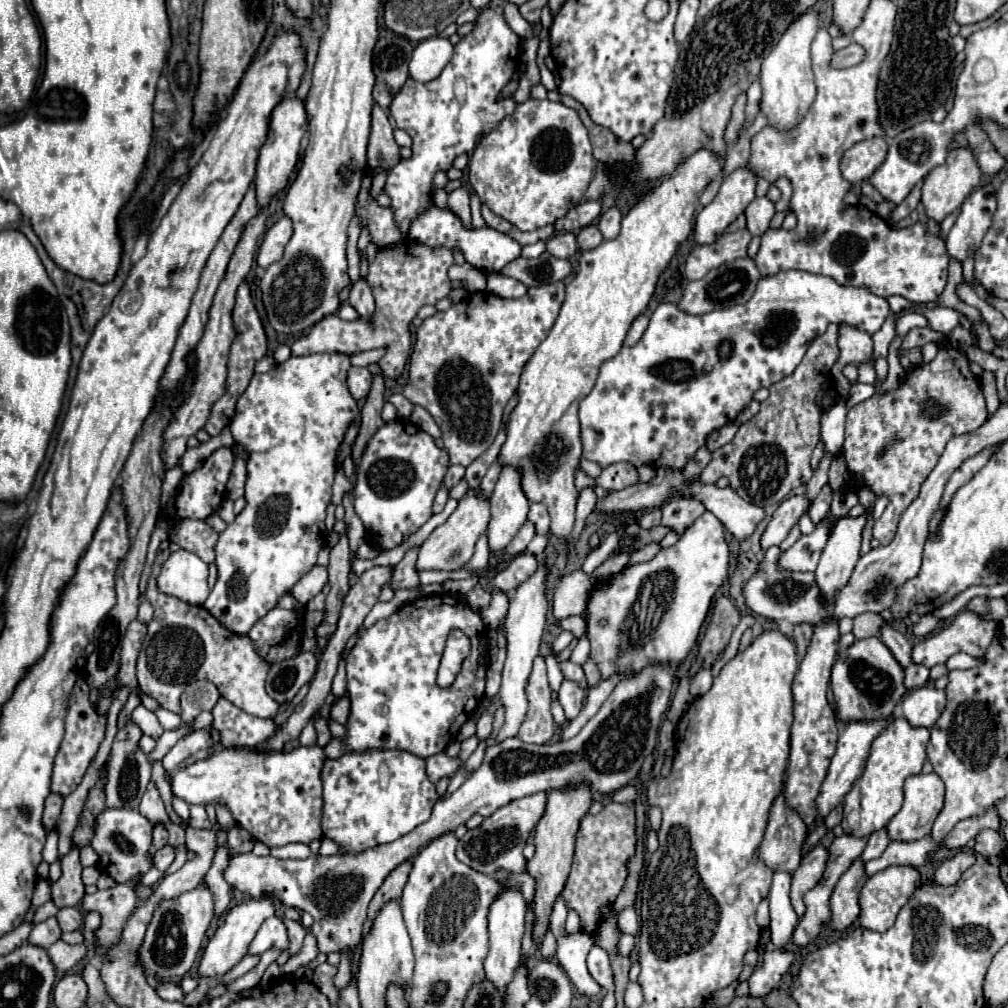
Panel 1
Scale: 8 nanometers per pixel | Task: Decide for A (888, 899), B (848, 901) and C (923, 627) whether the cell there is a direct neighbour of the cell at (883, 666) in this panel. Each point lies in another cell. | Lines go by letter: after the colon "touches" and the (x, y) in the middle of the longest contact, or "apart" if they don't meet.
A: apart
B: apart
C: apart

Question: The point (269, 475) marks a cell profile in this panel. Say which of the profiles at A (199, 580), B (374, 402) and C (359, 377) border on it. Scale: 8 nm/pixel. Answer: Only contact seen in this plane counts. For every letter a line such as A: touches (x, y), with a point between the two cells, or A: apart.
A: touches (206, 598)
B: touches (360, 411)
C: touches (348, 388)

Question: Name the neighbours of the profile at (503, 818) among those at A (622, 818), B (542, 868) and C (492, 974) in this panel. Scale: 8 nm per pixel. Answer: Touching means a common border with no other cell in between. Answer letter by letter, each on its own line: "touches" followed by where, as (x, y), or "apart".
A: apart
B: touches (541, 817)
C: touches (505, 870)

